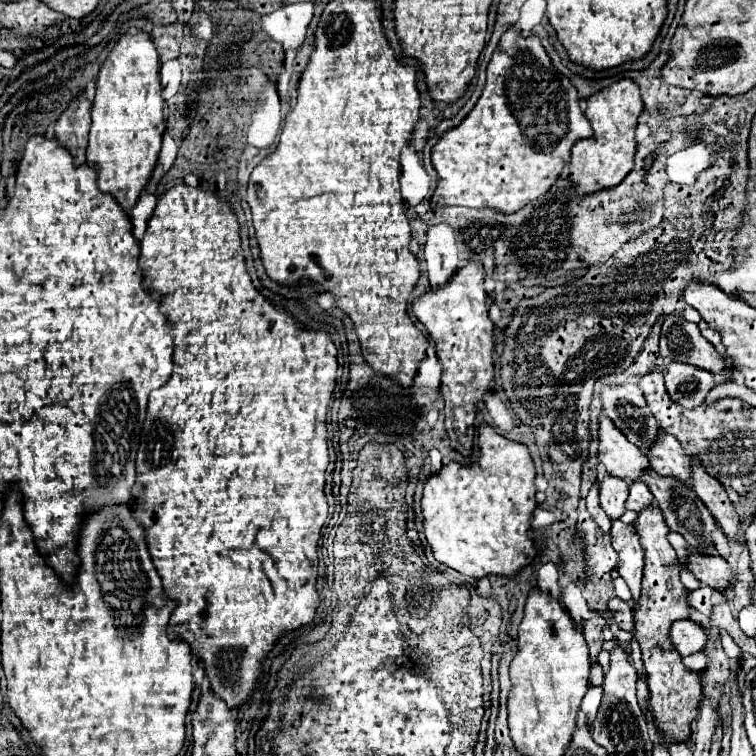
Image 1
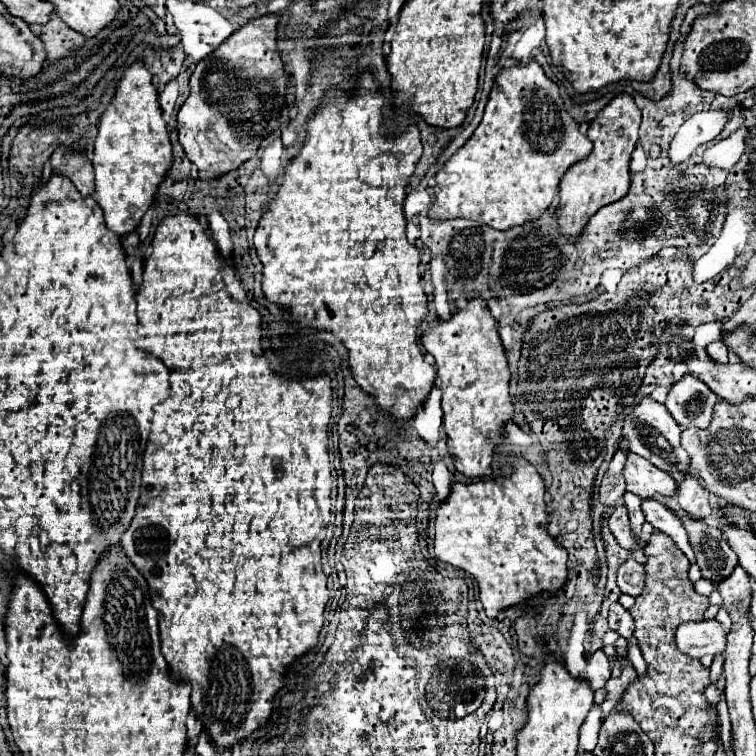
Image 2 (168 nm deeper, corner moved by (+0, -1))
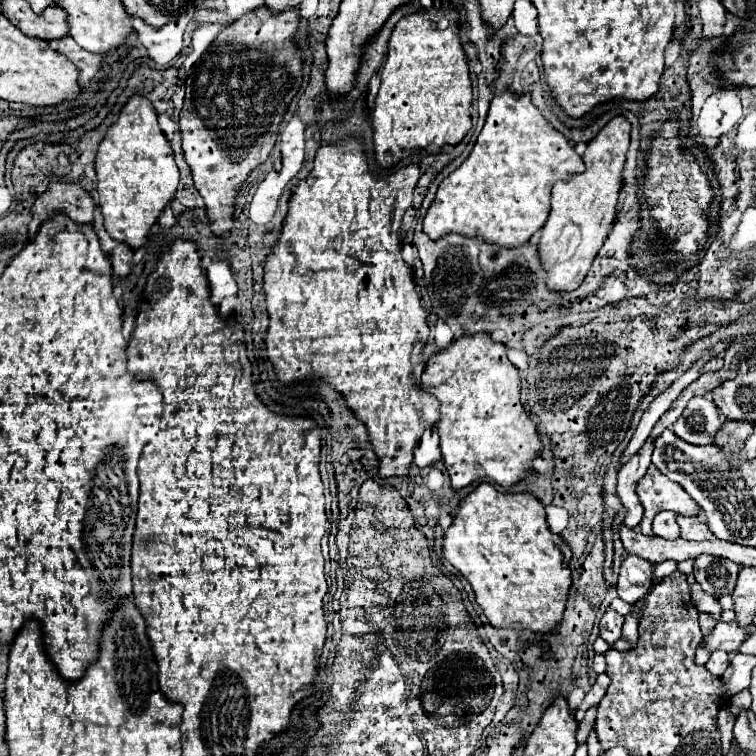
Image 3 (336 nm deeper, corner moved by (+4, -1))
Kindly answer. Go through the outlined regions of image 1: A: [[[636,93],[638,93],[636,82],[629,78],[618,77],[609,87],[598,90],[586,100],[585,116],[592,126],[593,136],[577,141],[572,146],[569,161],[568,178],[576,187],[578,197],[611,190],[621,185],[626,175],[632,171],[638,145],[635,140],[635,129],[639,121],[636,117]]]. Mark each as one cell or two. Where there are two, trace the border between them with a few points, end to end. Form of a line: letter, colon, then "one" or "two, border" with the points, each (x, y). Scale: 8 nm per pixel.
A: one

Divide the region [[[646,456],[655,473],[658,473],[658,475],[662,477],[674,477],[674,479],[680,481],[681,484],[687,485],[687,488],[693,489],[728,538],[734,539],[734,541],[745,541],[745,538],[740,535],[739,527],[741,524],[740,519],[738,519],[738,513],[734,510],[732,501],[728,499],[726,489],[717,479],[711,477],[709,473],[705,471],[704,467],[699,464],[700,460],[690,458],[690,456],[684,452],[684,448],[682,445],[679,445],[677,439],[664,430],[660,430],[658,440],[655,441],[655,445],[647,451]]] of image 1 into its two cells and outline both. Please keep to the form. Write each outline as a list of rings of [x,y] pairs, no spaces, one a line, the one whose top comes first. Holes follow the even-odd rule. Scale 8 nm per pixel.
[[[660,430],[658,440],[646,456],[655,473],[662,477],[674,477],[681,484],[687,485],[687,488],[693,489],[692,458],[672,435]]]
[[[692,458],[692,461],[693,491],[706,505],[728,538],[734,539],[734,541],[745,541],[745,538],[740,535],[741,524],[738,513],[734,510],[732,501],[728,499],[726,489],[705,471],[704,467],[699,464],[700,460]]]

